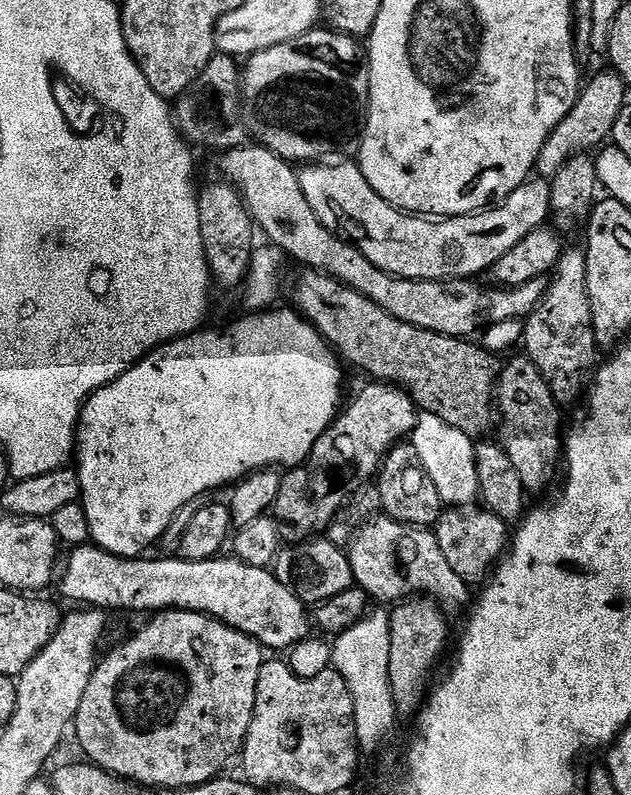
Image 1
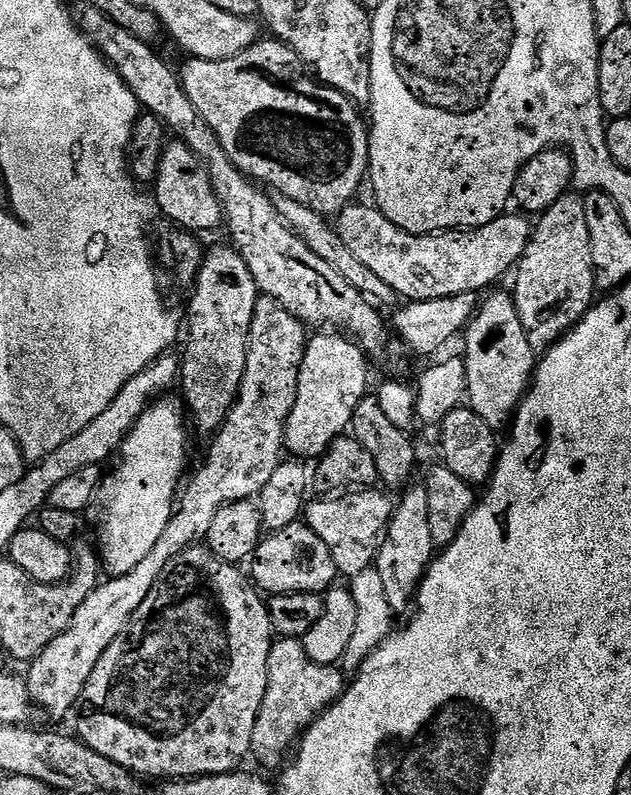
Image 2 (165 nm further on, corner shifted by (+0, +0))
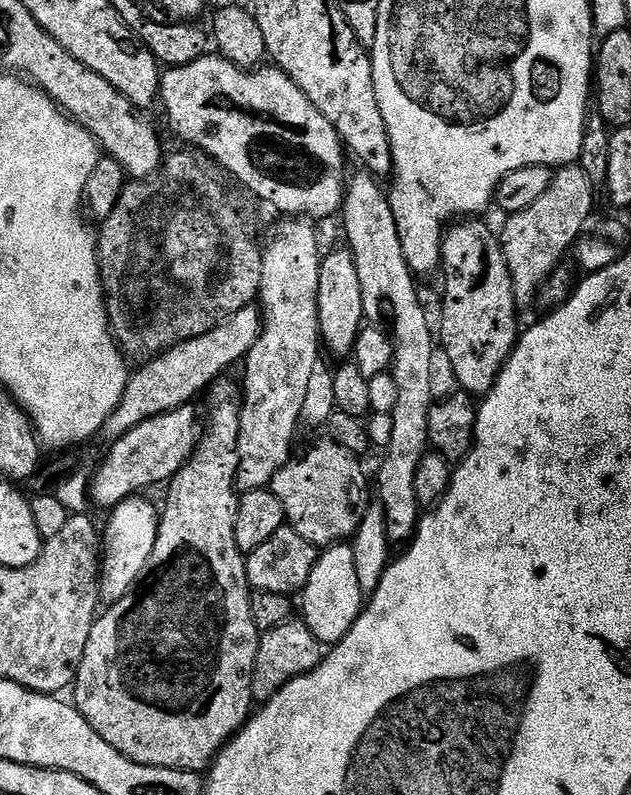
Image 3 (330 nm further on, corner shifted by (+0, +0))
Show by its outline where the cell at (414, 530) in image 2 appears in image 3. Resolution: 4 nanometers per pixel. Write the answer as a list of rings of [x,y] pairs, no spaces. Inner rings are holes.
[[[360,170],[356,177],[347,181],[344,189],[344,232],[348,235],[347,247],[352,249],[354,263],[358,265],[358,279],[362,285],[362,306],[365,317],[373,325],[383,326],[392,341],[392,362],[390,375],[394,378],[394,386],[398,386],[398,402],[394,402],[391,415],[394,422],[394,434],[383,453],[384,461],[380,464],[376,476],[374,472],[374,492],[380,495],[379,507],[384,509],[386,530],[389,545],[407,545],[420,525],[422,505],[418,502],[418,494],[414,490],[414,478],[418,478],[418,466],[422,458],[430,450],[428,443],[428,427],[430,426],[430,412],[434,399],[430,388],[430,358],[438,347],[434,339],[434,328],[428,325],[428,316],[420,305],[420,296],[416,293],[417,277],[410,270],[406,258],[402,254],[402,242],[398,238],[398,226],[394,222],[394,214],[388,205],[388,192],[380,189],[377,177],[367,170]]]

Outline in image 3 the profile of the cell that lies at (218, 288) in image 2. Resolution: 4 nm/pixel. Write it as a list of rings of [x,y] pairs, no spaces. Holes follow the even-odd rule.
[[[228,374],[221,376],[206,390],[206,397],[208,396],[206,431],[201,435],[200,441],[196,443],[196,449],[192,452],[188,463],[184,464],[182,470],[178,470],[178,474],[173,476],[166,485],[168,497],[165,498],[164,508],[162,504],[162,511],[159,513],[158,534],[154,542],[154,550],[150,550],[150,559],[146,568],[142,570],[138,582],[125,598],[111,605],[97,617],[90,630],[90,638],[86,642],[86,654],[82,654],[82,662],[76,675],[74,685],[76,709],[84,715],[86,722],[90,722],[90,726],[94,726],[94,730],[98,730],[98,734],[102,734],[102,738],[106,738],[106,742],[110,742],[110,746],[114,746],[114,750],[126,754],[126,758],[130,758],[142,766],[177,768],[198,773],[211,769],[218,753],[247,724],[248,717],[254,708],[252,679],[262,631],[255,624],[251,614],[252,587],[248,581],[246,556],[245,553],[238,550],[238,538],[234,538],[234,522],[238,522],[238,506],[240,505],[236,475],[238,474],[238,430],[240,429],[242,388],[230,377],[231,375]]]

